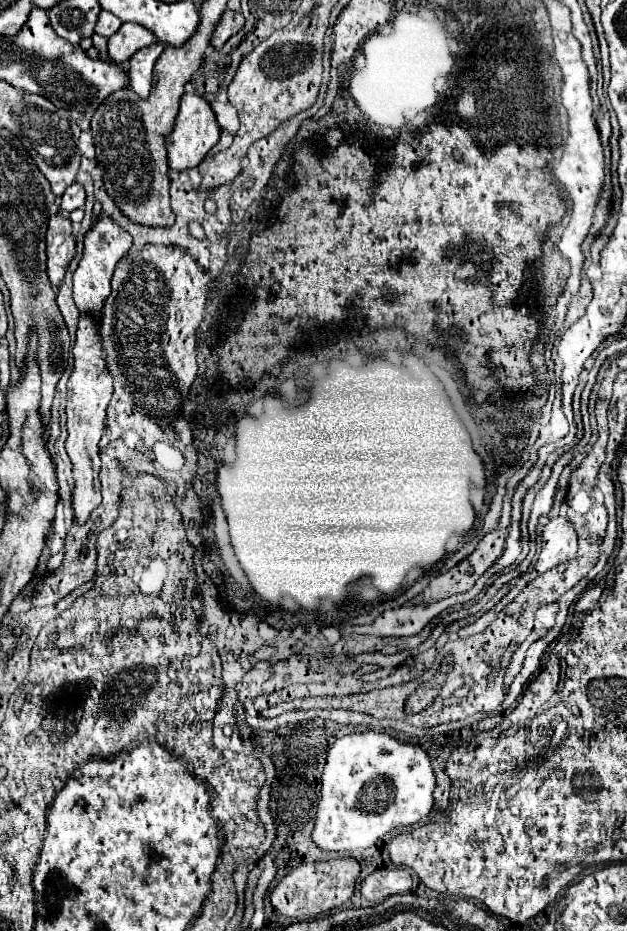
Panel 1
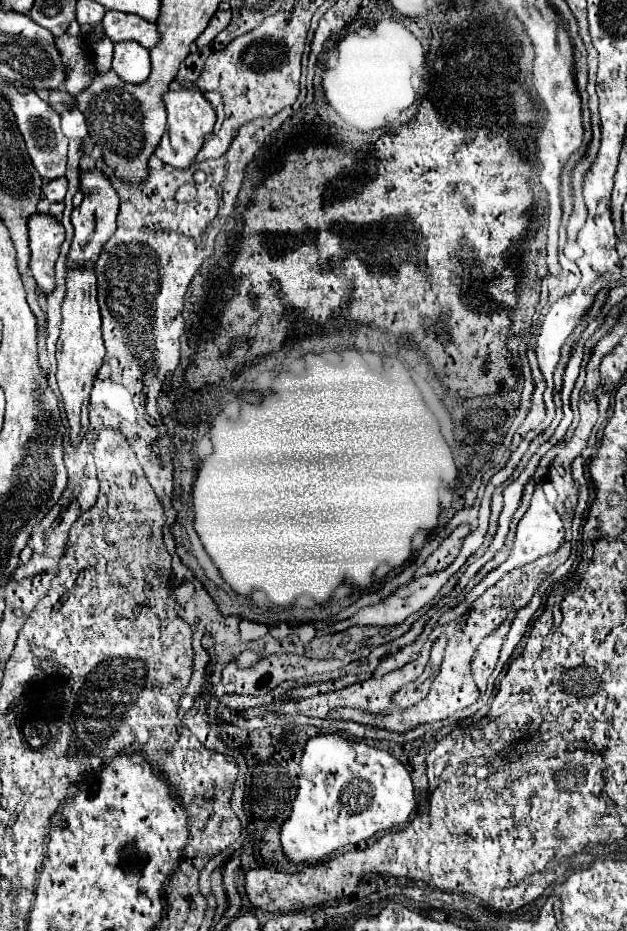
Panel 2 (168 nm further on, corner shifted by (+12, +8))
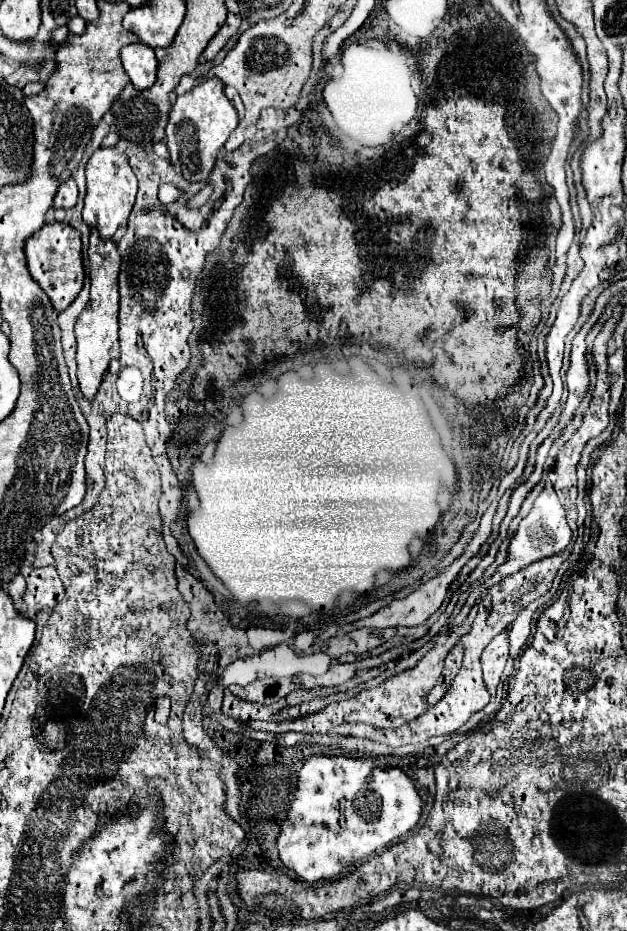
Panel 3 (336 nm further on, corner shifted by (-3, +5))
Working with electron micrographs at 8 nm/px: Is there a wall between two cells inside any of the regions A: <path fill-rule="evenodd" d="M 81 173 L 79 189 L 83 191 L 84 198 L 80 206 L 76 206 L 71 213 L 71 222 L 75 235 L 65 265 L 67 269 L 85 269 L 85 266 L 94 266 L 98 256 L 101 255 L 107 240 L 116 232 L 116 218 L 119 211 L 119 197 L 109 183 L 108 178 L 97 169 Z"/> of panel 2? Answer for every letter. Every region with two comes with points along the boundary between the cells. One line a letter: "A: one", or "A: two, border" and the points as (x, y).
A: one

